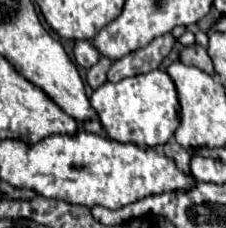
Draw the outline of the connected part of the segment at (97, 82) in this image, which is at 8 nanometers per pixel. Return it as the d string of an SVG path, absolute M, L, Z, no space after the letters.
M101 57L89 71L87 71L87 83L97 89L107 81L107 71L111 67L111 61L107 57Z

